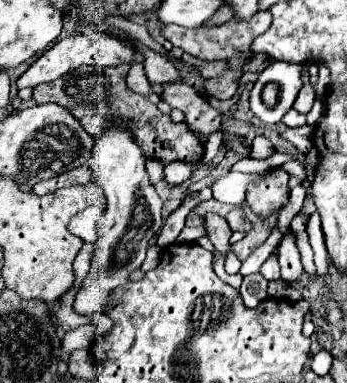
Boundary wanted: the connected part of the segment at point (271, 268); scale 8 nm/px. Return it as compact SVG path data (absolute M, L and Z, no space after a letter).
M271 254L271 256L263 263L259 272L267 281L274 281L280 278L280 265L278 256Z

